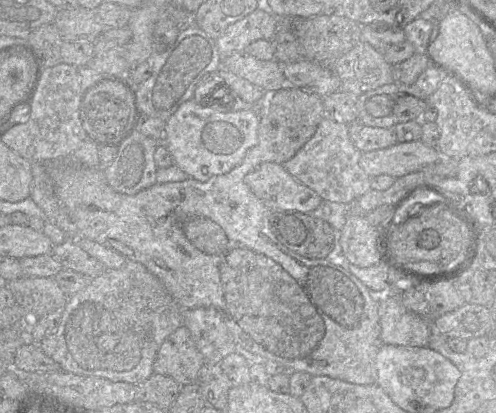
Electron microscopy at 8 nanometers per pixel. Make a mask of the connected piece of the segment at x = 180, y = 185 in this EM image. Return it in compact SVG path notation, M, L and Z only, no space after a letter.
M285 86L270 94L267 100L250 105L252 105L252 109L257 111L260 117L258 142L247 151L244 159L239 165L225 174L212 176L204 182L188 178L179 182L156 183L149 188L141 190L137 194L127 195L116 192L108 184L103 167L89 168L82 165L72 165L72 163L67 163L67 161L45 163L48 165L48 171L53 180L56 195L66 208L70 219L75 224L78 237L85 237L106 245L124 255L127 260L133 260L143 264L162 282L182 309L199 307L215 308L224 319L236 345L252 353L262 363L272 360L281 364L287 370L306 372L311 376L324 375L362 385L376 384L376 357L382 342L380 338L379 304L371 296L371 290L355 275L342 266L333 264L326 258L312 259L301 256L283 245L275 237L270 228L269 216L272 209L260 200L244 181L245 176L262 163L285 163L313 136L318 124L324 117L323 97L298 87Z

